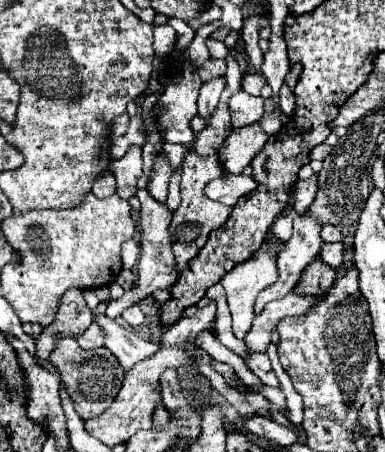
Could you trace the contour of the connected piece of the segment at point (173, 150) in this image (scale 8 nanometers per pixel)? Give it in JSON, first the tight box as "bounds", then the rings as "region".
{"bounds":[163,143,187,167],"region":[[[167,143],[163,145],[163,155],[167,155],[167,159],[171,159],[171,165],[177,167],[183,159],[183,155],[187,153],[185,145],[175,145],[175,143]]]}

